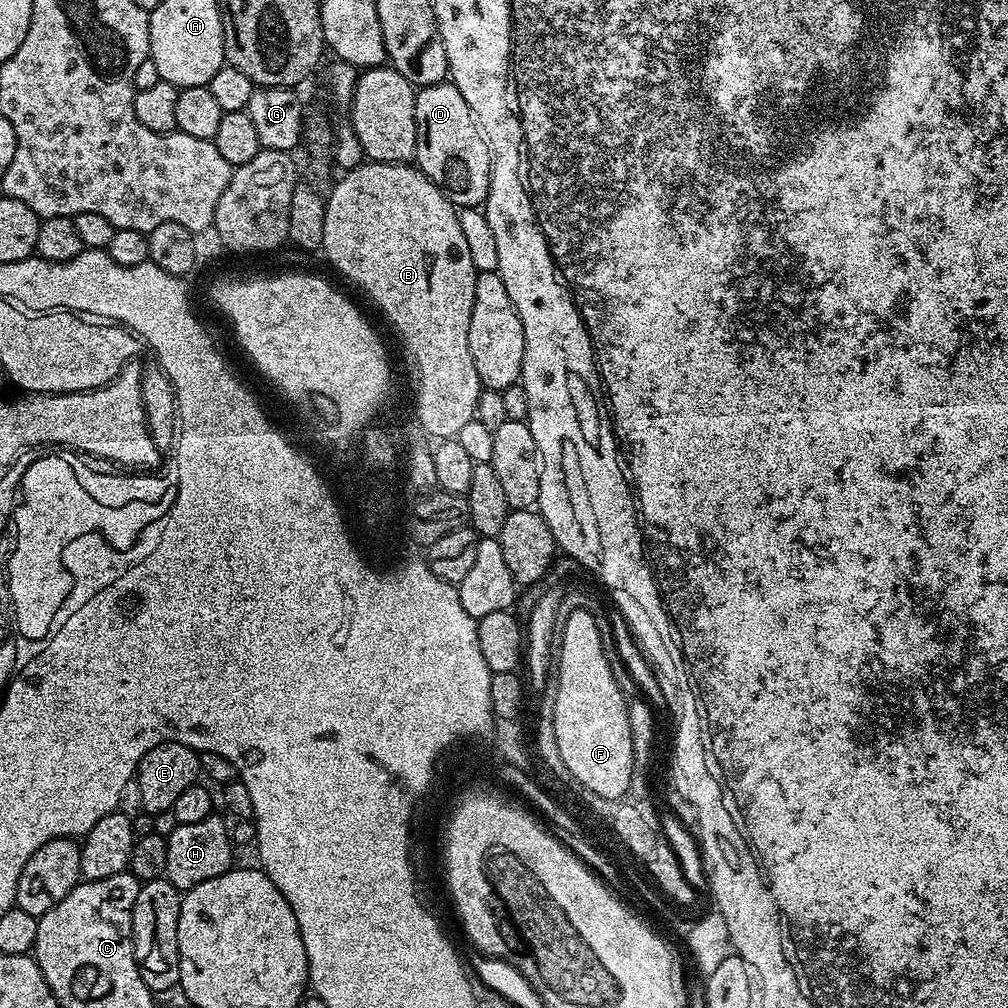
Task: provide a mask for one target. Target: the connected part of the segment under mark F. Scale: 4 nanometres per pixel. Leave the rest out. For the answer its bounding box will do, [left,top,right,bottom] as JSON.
[550,608,634,800]

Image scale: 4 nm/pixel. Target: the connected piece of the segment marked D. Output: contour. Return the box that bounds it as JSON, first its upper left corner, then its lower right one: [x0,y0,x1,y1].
[414,82,492,209]

